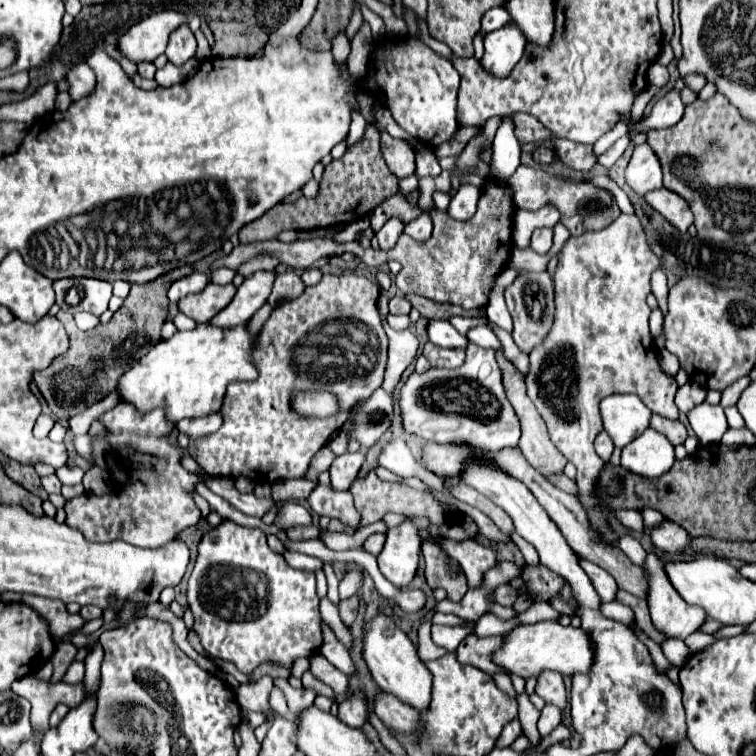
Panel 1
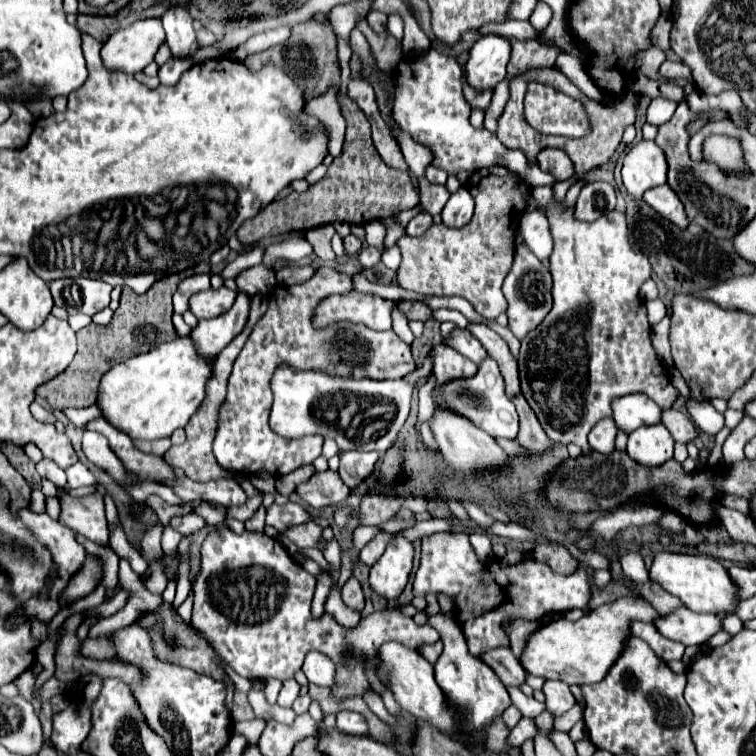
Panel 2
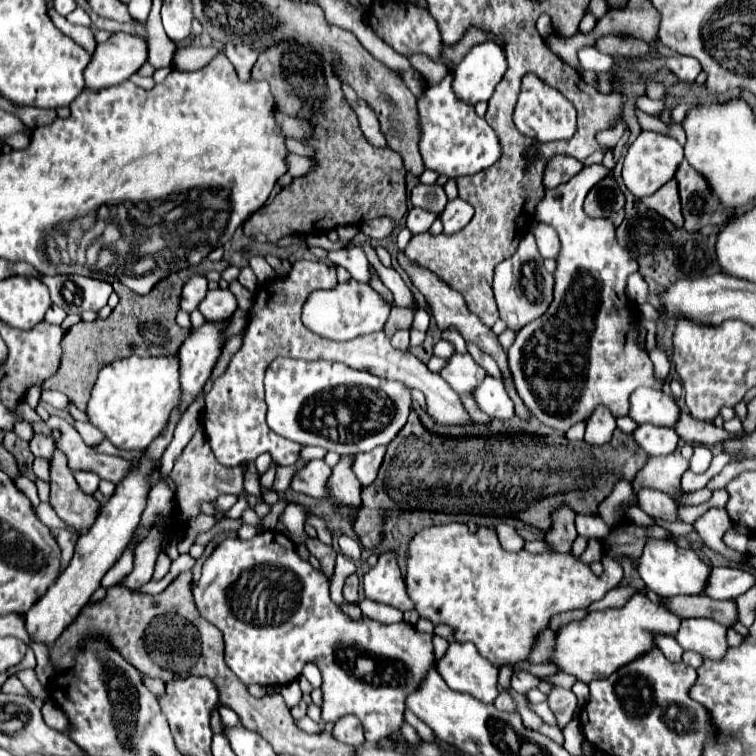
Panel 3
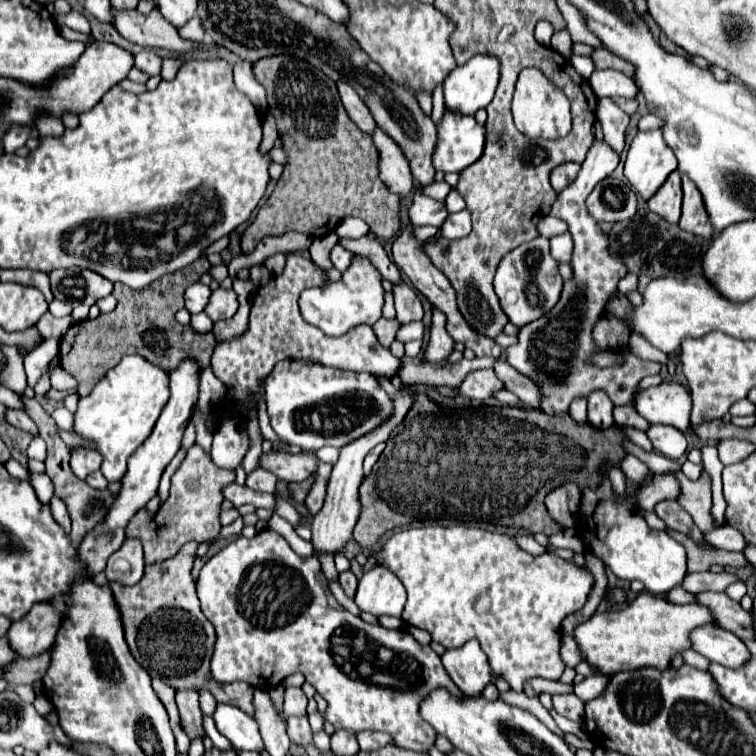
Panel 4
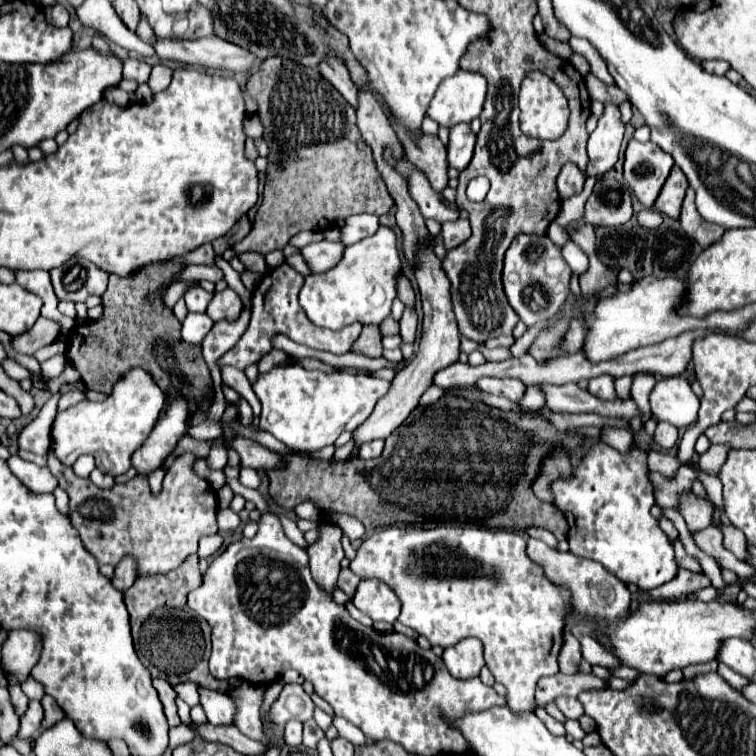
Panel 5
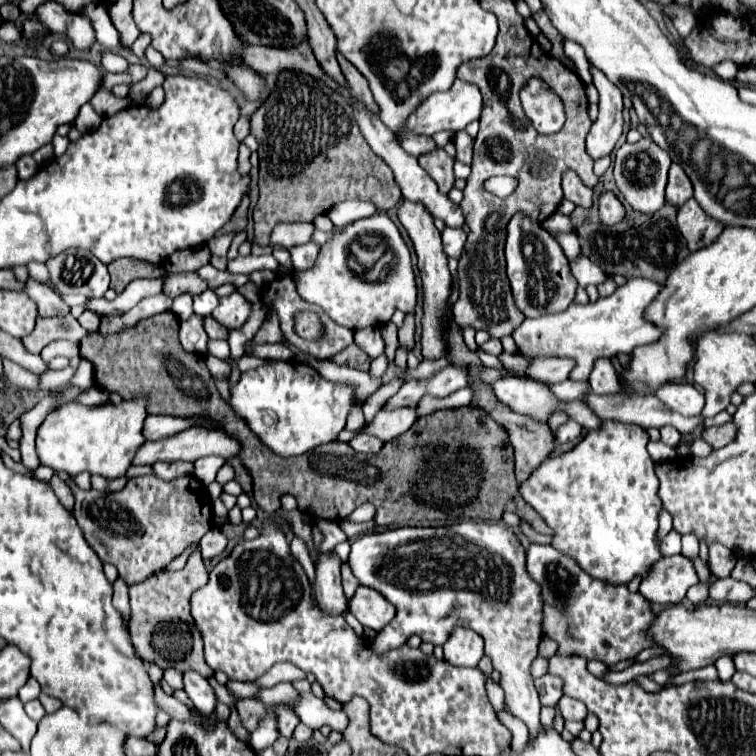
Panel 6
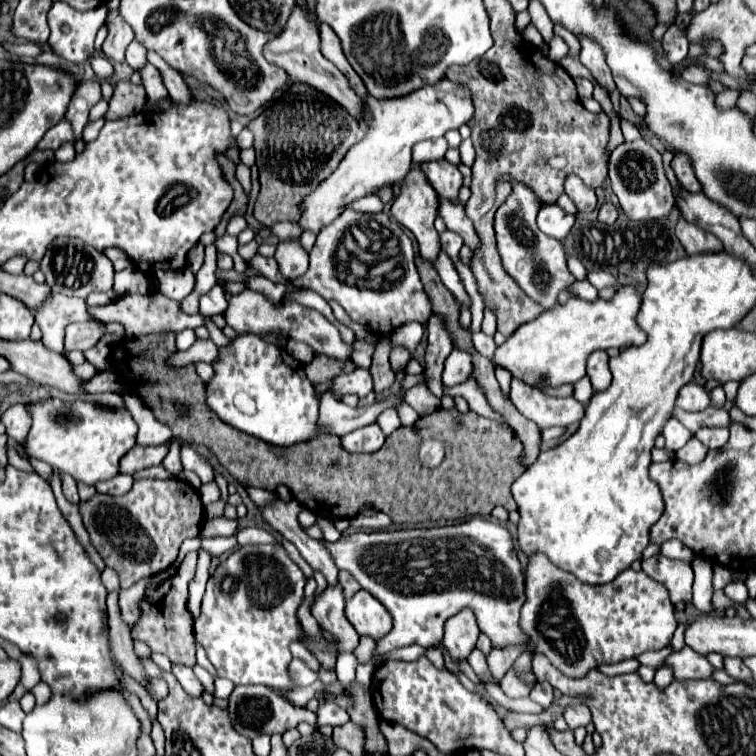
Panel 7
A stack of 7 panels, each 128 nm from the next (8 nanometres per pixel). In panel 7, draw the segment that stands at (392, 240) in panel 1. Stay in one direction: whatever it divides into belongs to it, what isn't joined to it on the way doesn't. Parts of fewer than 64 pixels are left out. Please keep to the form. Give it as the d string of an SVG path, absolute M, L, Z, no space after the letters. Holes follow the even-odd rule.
M296 240L280 242L276 246L274 260L278 262L278 270L286 280L296 280L308 272L308 254Z

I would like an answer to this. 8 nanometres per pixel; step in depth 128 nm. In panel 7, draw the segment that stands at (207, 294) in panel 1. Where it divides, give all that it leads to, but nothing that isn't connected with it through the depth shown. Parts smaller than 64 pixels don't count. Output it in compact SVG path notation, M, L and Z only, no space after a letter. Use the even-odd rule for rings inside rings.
M244 290L236 296L230 298L228 302L228 310L224 312L226 316L226 324L230 324L238 334L258 334L258 336L268 336L274 334L276 338L288 338L288 340L296 340L296 342L304 342L308 346L314 348L316 356L328 356L334 360L342 360L342 362L350 362L352 360L352 352L354 346L346 344L340 338L340 332L334 324L330 324L320 312L302 306L298 302L270 302L264 294L254 292L254 290Z

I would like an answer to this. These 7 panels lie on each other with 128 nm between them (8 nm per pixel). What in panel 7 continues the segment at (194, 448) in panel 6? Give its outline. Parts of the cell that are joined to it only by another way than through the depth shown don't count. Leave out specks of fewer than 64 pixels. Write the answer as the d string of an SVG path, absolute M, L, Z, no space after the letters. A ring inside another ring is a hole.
M160 444L160 446L150 446L150 448L142 448L142 446L134 446L130 452L126 452L126 456L120 460L118 472L120 474L134 474L138 470L156 466L164 460L164 456L168 454L168 446Z

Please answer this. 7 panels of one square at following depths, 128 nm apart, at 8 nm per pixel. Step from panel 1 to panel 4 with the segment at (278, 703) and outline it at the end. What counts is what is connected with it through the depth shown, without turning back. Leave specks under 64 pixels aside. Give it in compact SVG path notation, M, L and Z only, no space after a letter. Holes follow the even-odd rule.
M286 686L284 704L282 704L284 718L290 718L290 716L306 716L306 706L308 706L308 698L302 692L302 688Z

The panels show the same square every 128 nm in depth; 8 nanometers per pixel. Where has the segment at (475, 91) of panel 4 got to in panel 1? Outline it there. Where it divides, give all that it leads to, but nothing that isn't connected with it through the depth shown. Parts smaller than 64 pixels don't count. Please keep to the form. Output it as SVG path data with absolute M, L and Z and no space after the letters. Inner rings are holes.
M508 24L500 30L486 34L484 38L484 56L480 58L480 66L498 78L504 78L512 72L516 62L524 52L526 40L516 24Z

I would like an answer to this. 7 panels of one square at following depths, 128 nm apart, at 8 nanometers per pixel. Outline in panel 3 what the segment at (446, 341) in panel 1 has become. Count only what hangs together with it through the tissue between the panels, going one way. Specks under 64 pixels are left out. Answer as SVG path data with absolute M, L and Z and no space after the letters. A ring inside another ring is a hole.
M468 344L468 352L470 352L470 356L490 374L490 376L496 376L498 380L502 380L502 382L506 382L506 378L504 378L504 374L502 374L502 370L498 368L498 364L488 356L488 354L484 354L484 352L480 352L480 348L476 348L476 346L472 346L472 344Z

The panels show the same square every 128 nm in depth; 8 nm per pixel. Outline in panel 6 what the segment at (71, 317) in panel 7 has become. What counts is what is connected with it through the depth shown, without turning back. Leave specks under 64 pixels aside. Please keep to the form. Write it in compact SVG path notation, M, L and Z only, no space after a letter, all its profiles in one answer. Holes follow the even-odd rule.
M28 280L28 288L26 294L38 304L38 316L48 318L48 316L60 316L60 314L68 314L70 306L58 296L54 294L48 286ZM54 341L45 346L40 355L46 362L58 356L76 357L79 356L79 345L70 341Z

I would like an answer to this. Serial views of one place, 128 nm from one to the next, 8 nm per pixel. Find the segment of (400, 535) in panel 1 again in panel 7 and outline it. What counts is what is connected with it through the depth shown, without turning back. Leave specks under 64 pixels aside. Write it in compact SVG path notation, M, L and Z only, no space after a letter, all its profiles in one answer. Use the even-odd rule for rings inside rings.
M364 590L356 592L356 596L346 604L346 616L360 636L380 640L392 630L392 618L388 610L370 592Z

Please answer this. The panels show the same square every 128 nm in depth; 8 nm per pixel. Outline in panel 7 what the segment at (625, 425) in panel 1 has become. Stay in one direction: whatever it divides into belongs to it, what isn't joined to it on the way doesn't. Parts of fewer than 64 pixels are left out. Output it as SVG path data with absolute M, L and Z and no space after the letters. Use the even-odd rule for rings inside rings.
M690 382L690 384L680 388L676 404L686 412L700 412L700 410L710 406L710 396L708 396L708 390L704 386Z

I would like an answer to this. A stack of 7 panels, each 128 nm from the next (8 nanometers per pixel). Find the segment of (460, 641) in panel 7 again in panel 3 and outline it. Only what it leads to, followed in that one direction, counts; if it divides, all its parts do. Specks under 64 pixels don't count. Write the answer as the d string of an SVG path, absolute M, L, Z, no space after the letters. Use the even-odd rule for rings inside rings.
M440 624L440 626L434 628L434 635L441 636L450 642L446 654L436 662L436 670L440 672L440 676L444 678L444 682L446 682L452 690L472 694L474 698L478 698L478 700L482 700L482 702L486 702L486 704L492 704L494 698L498 696L498 690L496 690L498 668L492 666L488 660L484 660L472 642L462 642L462 644L460 644L460 642L454 640L452 634L452 628L444 624Z

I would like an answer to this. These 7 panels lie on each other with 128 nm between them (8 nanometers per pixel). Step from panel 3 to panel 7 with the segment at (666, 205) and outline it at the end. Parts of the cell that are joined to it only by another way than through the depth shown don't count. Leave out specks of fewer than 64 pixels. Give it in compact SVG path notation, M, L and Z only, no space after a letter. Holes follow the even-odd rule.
M678 154L672 160L672 168L676 172L676 178L682 182L682 186L690 192L702 192L702 184L694 174L694 164L692 158L686 154Z

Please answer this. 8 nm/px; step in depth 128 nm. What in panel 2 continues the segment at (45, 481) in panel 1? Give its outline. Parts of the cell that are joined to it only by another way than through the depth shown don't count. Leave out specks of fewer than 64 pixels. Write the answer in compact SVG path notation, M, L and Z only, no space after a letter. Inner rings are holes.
M42 458L38 464L36 464L36 470L40 476L52 480L56 484L56 488L64 488L66 486L66 474L60 466L56 466L54 460L50 458Z

